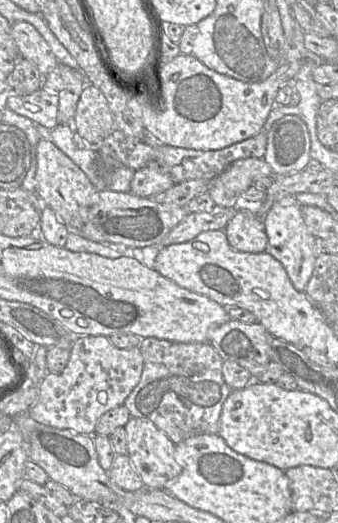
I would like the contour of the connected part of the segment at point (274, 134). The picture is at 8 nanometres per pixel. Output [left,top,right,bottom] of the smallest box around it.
[263,115,311,176]

